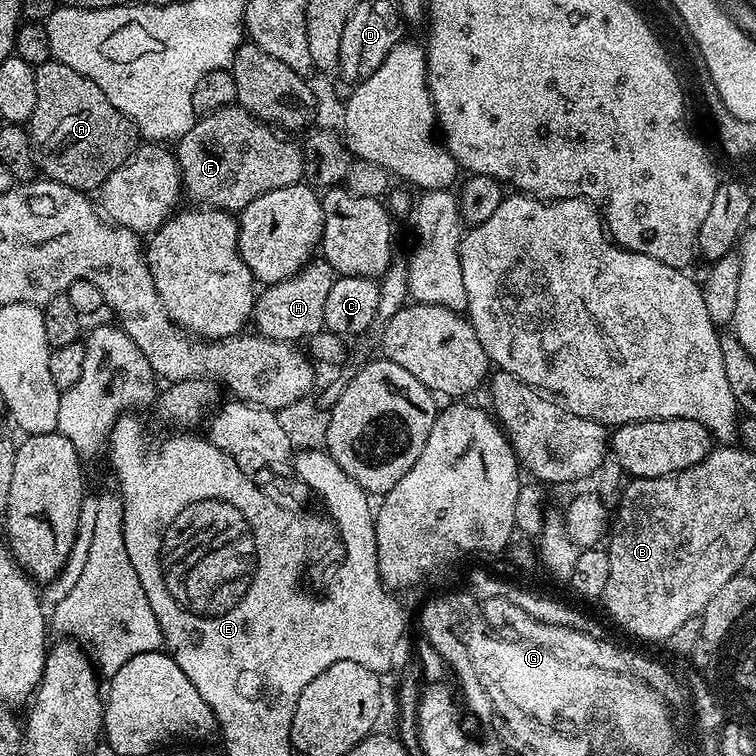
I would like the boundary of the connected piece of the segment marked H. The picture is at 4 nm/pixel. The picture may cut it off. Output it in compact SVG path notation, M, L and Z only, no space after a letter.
M312 258L290 278L267 285L257 295L256 307L252 309L252 320L260 327L257 328L259 335L271 340L304 342L309 336L325 331L326 298L330 294L330 286L334 286L337 279L336 273L323 258Z

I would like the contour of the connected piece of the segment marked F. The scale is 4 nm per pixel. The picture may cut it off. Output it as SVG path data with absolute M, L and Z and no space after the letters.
M233 106L201 116L188 132L179 137L180 145L175 145L176 161L180 163L182 188L196 199L200 206L221 208L223 212L238 214L254 198L262 198L270 190L282 190L282 186L294 186L305 179L305 159L301 145L287 140L273 125L252 116L244 108Z

